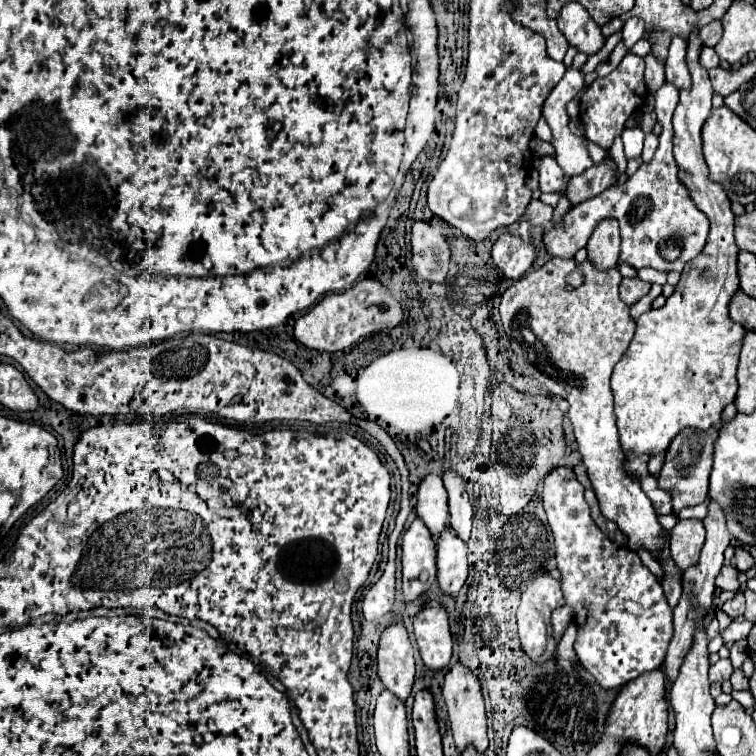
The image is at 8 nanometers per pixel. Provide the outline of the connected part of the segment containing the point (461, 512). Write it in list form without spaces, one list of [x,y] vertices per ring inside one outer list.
[[[445,473],[443,475],[445,489],[449,493],[449,523],[455,529],[457,537],[461,541],[469,541],[471,533],[471,519],[473,519],[473,507],[469,503],[465,483],[457,473]]]

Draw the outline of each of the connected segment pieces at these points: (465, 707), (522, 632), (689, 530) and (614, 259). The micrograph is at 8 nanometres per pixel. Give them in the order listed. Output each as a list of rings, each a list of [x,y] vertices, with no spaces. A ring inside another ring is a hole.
[[[455,663],[451,671],[445,675],[443,697],[447,703],[447,717],[453,733],[453,741],[459,753],[463,753],[469,745],[473,745],[479,753],[487,751],[487,723],[485,723],[485,705],[481,695],[479,679],[461,663]]]
[[[549,573],[539,575],[525,591],[521,597],[521,605],[517,609],[517,625],[519,625],[519,639],[521,639],[521,647],[523,651],[535,661],[535,663],[543,663],[547,659],[553,657],[553,651],[557,647],[555,639],[553,639],[553,629],[551,629],[551,611],[555,607],[563,605],[563,593],[559,587],[559,581],[553,579]]]
[[[679,519],[671,529],[671,557],[681,571],[699,561],[705,543],[705,527],[699,519]]]
[[[609,217],[597,223],[593,235],[587,243],[589,259],[599,269],[615,267],[619,263],[619,251],[621,251],[621,235],[619,235],[619,221]]]

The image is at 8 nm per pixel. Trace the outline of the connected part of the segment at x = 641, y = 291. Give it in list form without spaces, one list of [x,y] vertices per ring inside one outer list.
[[[637,277],[633,279],[623,279],[621,285],[619,285],[619,291],[621,291],[621,299],[627,303],[627,305],[633,305],[637,303],[641,297],[645,297],[651,289],[651,283],[645,283],[645,281],[639,281]]]

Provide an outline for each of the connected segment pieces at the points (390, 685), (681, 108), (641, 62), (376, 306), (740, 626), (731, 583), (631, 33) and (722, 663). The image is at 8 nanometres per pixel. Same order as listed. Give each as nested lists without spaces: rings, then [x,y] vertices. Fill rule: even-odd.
[[[395,623],[383,631],[377,661],[379,677],[385,689],[405,703],[411,695],[415,681],[415,661],[403,623]]]
[[[697,29],[687,41],[687,65],[693,87],[681,91],[681,101],[673,113],[675,161],[679,163],[679,177],[687,183],[697,207],[709,217],[711,231],[707,247],[687,263],[675,293],[667,297],[665,305],[637,319],[635,337],[611,377],[619,443],[623,451],[649,457],[665,455],[671,439],[683,429],[721,425],[721,413],[737,393],[737,365],[745,335],[745,329],[731,321],[727,309],[729,299],[739,289],[735,215],[723,187],[709,181],[709,169],[701,153],[701,127],[711,113],[713,89],[707,71],[699,65],[699,47],[703,43],[697,37]]]
[[[627,53],[619,67],[611,71],[603,79],[595,79],[585,95],[581,97],[581,121],[585,125],[585,133],[591,141],[601,145],[603,149],[609,149],[613,145],[613,139],[621,135],[623,125],[629,115],[637,113],[647,97],[645,81],[643,81],[643,71],[645,71],[645,59],[637,57],[635,53]]]
[[[361,279],[345,293],[331,293],[313,305],[295,321],[295,339],[307,349],[334,353],[352,347],[375,331],[395,327],[403,321],[401,305],[391,297],[389,289],[375,279]]]
[[[731,621],[731,625],[721,631],[721,639],[723,639],[723,643],[735,643],[739,639],[745,639],[749,635],[751,627],[753,627],[751,621],[743,621],[743,623]]]
[[[731,563],[723,565],[721,575],[715,579],[715,585],[719,589],[729,589],[729,591],[739,591],[739,581],[737,581],[737,569]]]
[[[631,17],[627,23],[625,23],[625,27],[623,27],[623,45],[627,47],[627,49],[631,49],[641,37],[643,37],[643,19],[635,19],[635,17]]]
[[[719,659],[715,665],[709,667],[709,679],[711,681],[725,681],[729,679],[733,673],[733,665],[731,665],[731,659]]]

